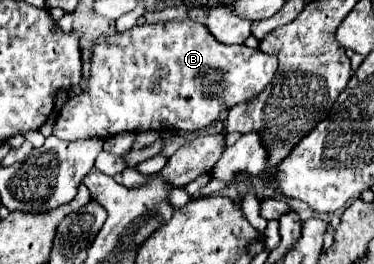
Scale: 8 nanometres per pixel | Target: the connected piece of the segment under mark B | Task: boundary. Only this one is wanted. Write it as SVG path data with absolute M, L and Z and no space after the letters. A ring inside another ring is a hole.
M192 20L174 22L146 22L136 24L126 32L116 32L102 36L98 44L92 46L90 56L90 78L82 88L82 94L72 96L58 112L52 134L60 140L82 140L82 138L110 138L120 132L146 132L146 130L184 130L194 132L208 128L222 116L222 112L232 106L250 100L262 92L276 74L278 60L264 54L258 48L226 46L214 40L204 24Z

